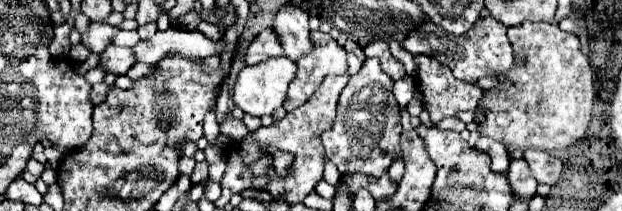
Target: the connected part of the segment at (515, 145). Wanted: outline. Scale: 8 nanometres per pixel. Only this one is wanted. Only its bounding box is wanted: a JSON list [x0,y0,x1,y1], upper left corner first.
[479,21,595,151]

